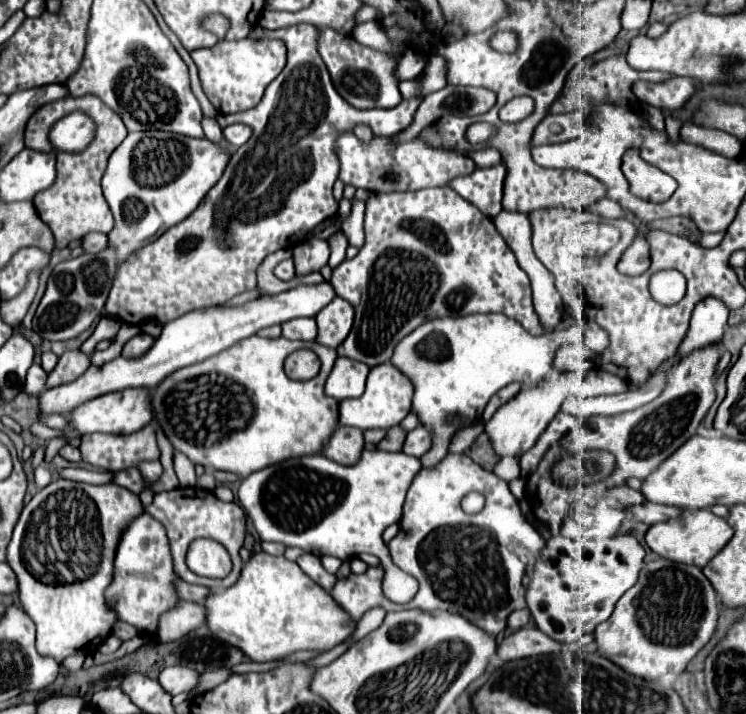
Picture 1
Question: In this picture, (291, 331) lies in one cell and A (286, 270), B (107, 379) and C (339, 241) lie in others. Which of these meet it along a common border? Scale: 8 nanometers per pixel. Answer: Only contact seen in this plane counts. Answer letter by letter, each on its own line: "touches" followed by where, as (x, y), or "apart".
A: apart
B: touches (297, 317)
C: apart

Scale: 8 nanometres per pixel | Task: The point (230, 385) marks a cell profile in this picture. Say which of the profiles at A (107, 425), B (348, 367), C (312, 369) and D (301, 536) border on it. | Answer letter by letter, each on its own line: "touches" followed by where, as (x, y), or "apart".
A: touches (151, 404)
B: touches (325, 383)
C: touches (298, 379)
D: touches (280, 462)

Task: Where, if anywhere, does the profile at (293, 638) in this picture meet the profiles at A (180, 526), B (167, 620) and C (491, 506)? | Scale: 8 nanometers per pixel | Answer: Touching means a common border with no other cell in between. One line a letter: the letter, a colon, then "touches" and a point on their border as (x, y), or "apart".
A: touches (234, 583)
B: touches (205, 613)
C: touches (342, 607)

